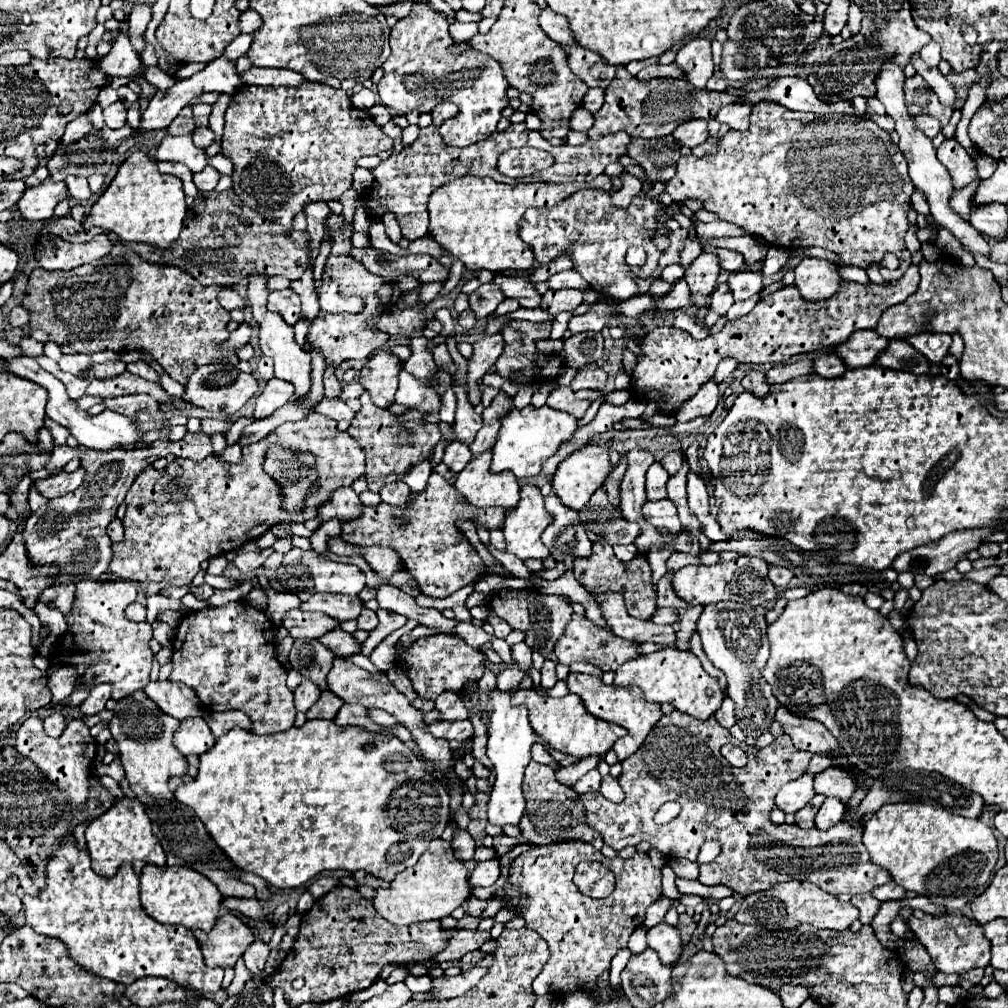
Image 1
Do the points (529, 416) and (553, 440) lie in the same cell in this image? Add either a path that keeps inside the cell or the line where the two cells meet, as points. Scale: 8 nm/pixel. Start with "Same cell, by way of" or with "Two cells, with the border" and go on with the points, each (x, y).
Same cell, by way of (540, 430)

